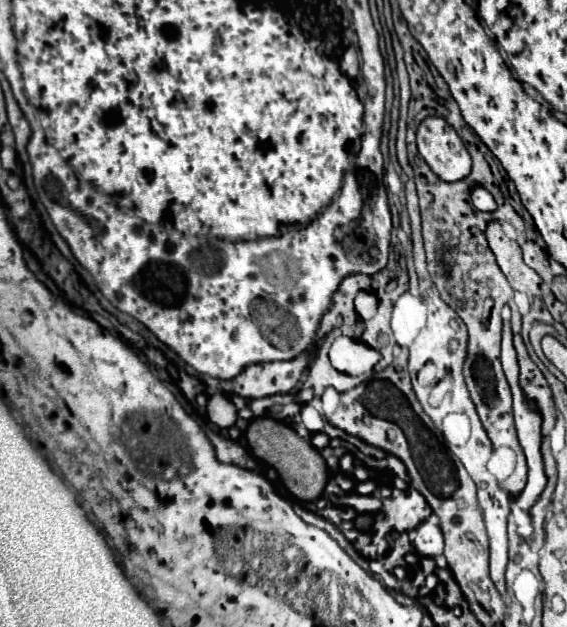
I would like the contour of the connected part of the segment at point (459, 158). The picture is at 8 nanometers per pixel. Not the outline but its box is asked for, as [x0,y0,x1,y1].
[417,116,471,182]

